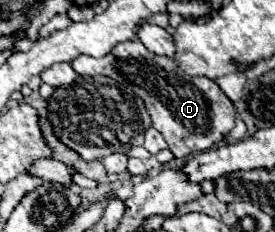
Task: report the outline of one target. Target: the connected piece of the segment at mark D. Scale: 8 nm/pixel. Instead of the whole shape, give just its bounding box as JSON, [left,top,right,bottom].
[72,41,234,159]

